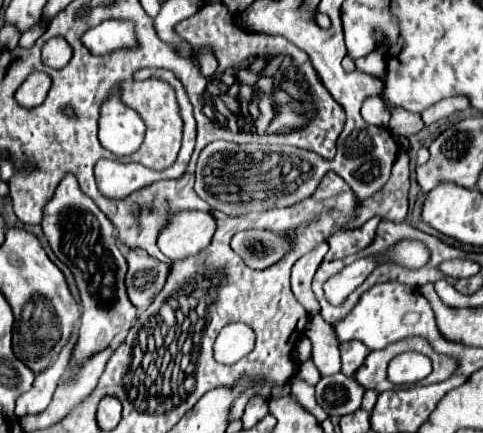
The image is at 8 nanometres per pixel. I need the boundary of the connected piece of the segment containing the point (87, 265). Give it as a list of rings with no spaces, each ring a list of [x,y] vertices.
[[[65,175],[65,179],[59,183],[55,199],[51,199],[51,203],[45,207],[41,227],[57,259],[63,261],[75,275],[81,293],[83,315],[69,365],[71,373],[77,373],[83,361],[107,349],[111,339],[121,331],[129,331],[137,319],[137,309],[125,293],[127,263],[117,249],[113,223],[99,211],[91,197],[79,191],[73,175]]]

